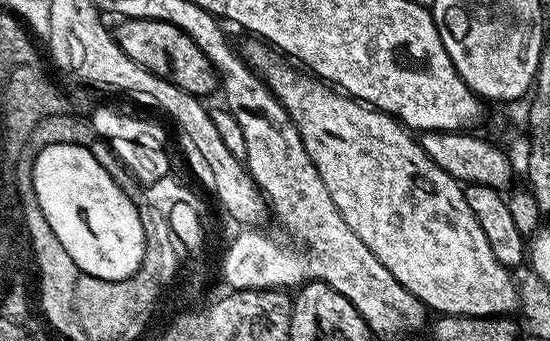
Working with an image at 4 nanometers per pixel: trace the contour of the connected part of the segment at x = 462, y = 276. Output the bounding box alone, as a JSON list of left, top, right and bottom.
[240,38,519,316]

